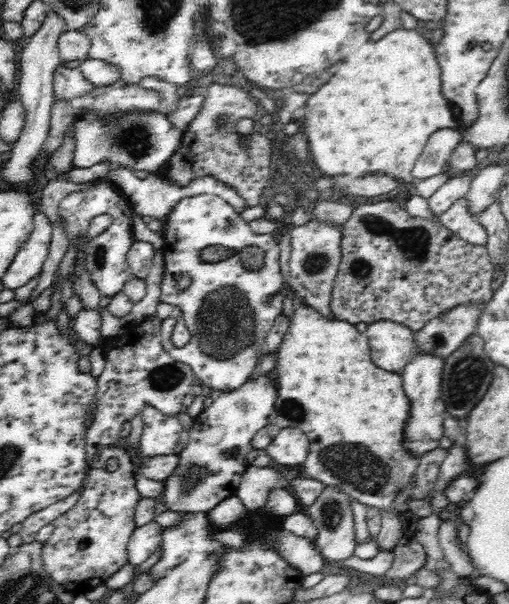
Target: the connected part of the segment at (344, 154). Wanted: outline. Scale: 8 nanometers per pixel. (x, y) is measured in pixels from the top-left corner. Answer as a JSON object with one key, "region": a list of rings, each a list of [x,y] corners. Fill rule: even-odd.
{"region":[[[404,27],[393,29],[390,33],[382,37],[382,39],[378,39],[378,41],[368,41],[366,45],[362,45],[362,47],[358,49],[358,53],[356,53],[352,59],[346,61],[346,67],[338,69],[336,75],[332,75],[332,79],[330,79],[326,85],[322,85],[316,93],[311,94],[308,101],[302,107],[305,115],[304,131],[308,137],[310,157],[313,158],[314,165],[328,176],[349,174],[354,175],[354,177],[362,177],[368,172],[386,172],[396,179],[406,179],[406,177],[410,177],[410,174],[412,174],[415,168],[415,163],[424,150],[426,143],[428,143],[432,133],[440,128],[456,130],[460,126],[460,120],[452,114],[450,103],[448,103],[447,97],[444,97],[441,75],[442,70],[438,56],[436,56],[435,45],[430,43],[428,38],[422,37],[422,33],[416,30],[410,30]]]}

